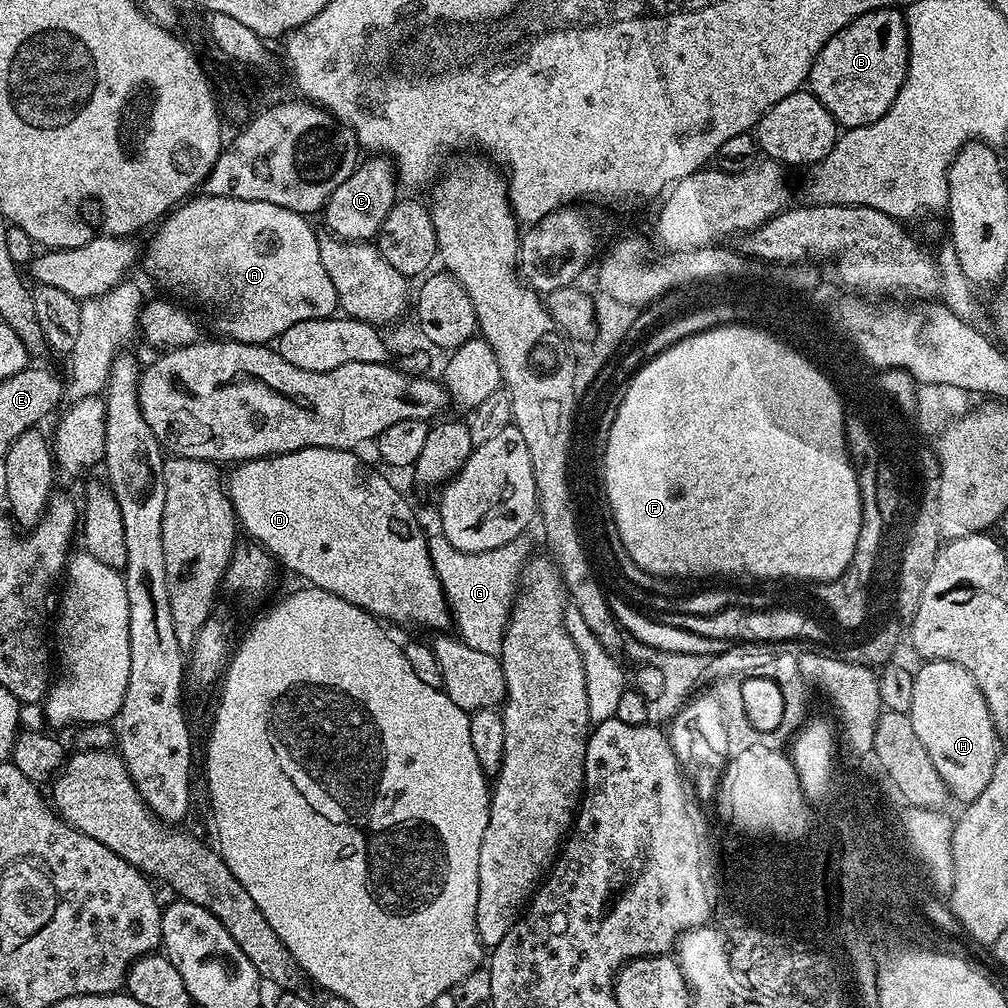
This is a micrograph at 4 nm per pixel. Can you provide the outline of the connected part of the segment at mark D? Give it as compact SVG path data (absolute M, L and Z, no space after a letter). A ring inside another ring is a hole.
M303 448L302 450L287 452L281 456L270 456L263 460L245 460L237 463L229 471L233 471L229 476L227 473L226 487L232 508L236 511L239 527L243 531L245 528L252 535L249 537L261 548L271 553L274 560L278 561L283 567L285 564L290 571L297 572L304 579L301 581L307 582L313 588L321 588L330 594L338 594L338 598L358 606L363 612L369 612L371 616L375 616L389 625L409 624L412 628L447 629L444 627L449 627L453 623L452 613L449 611L449 602L444 596L442 582L439 581L438 574L435 573L435 568L431 562L426 532L423 532L416 525L416 516L412 513L407 498L382 473L375 472L368 464L363 464L356 455L355 451L346 448Z

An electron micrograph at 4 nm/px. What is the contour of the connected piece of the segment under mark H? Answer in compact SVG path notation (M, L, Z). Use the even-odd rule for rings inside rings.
M929 660L919 666L910 680L908 718L949 793L961 802L978 798L986 790L990 774L994 774L998 755L990 706L986 706L978 682L962 666L945 660Z

